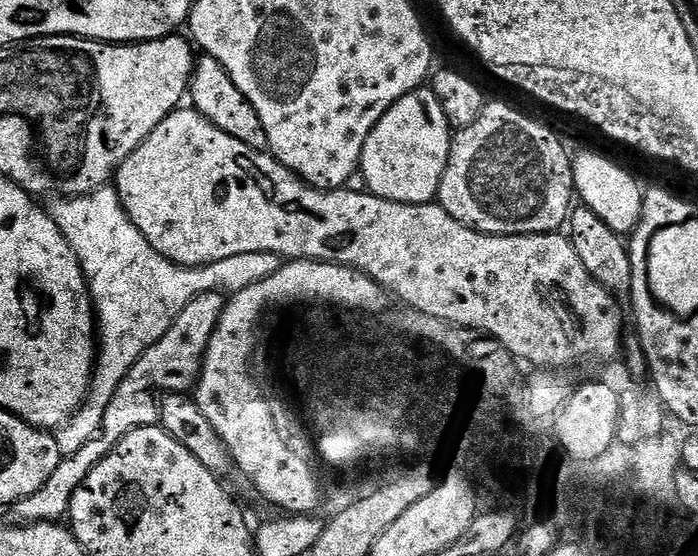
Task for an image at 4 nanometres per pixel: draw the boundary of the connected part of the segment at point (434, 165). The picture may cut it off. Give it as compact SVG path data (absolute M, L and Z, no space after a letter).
M421 86L408 92L386 110L386 114L374 126L374 130L366 138L366 146L362 150L359 175L364 178L364 187L373 196L381 196L384 200L393 200L399 204L427 204L437 199L442 182L442 174L448 165L448 155L452 152L453 129L448 127L448 119L442 110L442 102L438 102L431 87Z

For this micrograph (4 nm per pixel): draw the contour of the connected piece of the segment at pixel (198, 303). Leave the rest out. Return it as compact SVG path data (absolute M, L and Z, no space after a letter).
M214 291L194 298L184 307L182 314L178 314L164 337L144 351L138 362L134 362L130 374L106 408L100 433L86 442L86 446L82 446L78 454L61 459L58 470L54 470L50 482L46 482L46 486L42 486L38 494L30 494L30 498L12 505L10 515L13 516L13 521L20 524L63 521L70 510L74 490L78 490L78 486L86 482L86 474L90 474L90 470L94 470L94 466L98 466L98 462L102 462L102 458L106 458L106 454L110 454L110 450L114 450L114 446L118 446L118 442L122 442L126 434L160 424L162 397L170 392L188 394L195 389L200 372L204 369L204 355L210 346L210 338L218 326L220 315L224 312L225 303L225 297L219 291Z

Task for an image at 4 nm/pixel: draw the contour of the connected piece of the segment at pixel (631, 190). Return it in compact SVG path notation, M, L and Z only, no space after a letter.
M600 152L575 153L572 162L572 177L576 183L574 192L579 203L594 210L610 230L621 234L630 234L640 220L640 211L644 205L644 192L640 184L620 164L615 164L608 156Z

